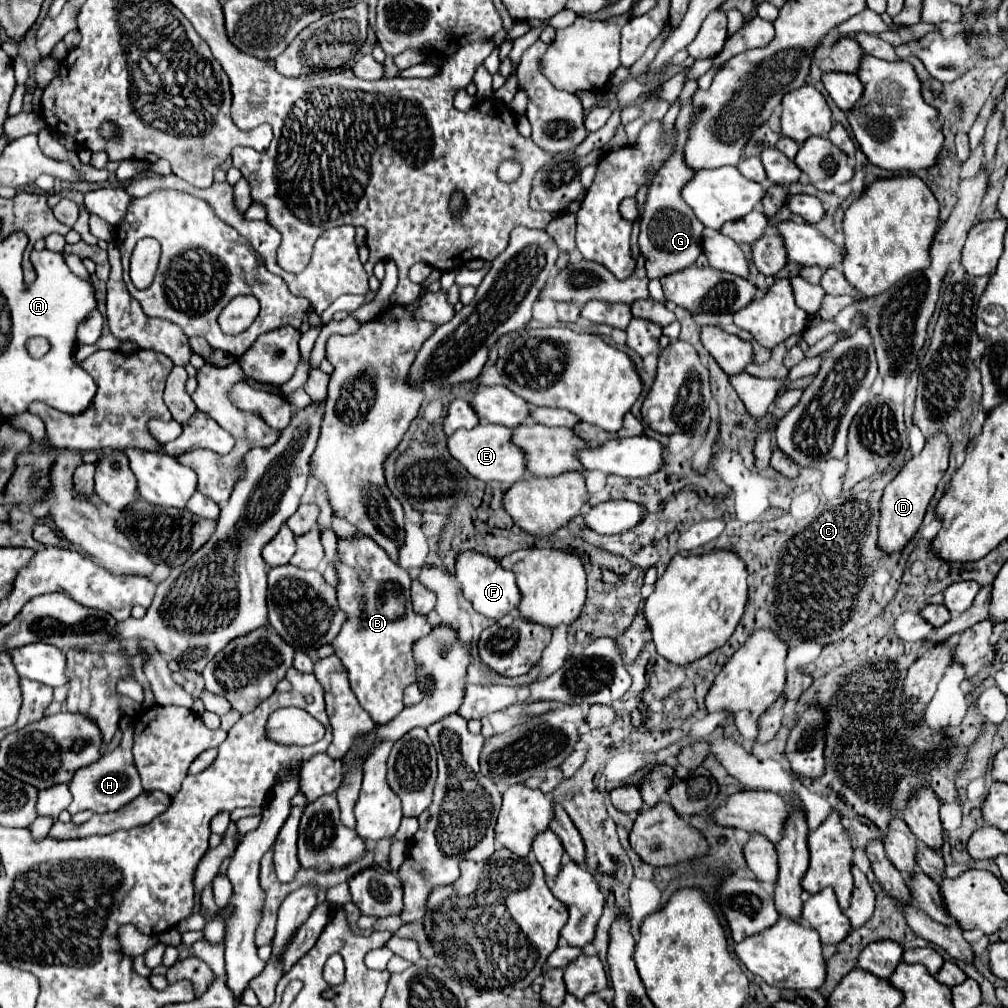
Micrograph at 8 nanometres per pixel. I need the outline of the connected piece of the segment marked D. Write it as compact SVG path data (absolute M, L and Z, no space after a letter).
M936 433L926 441L922 453L912 457L902 467L902 471L886 485L880 507L880 549L884 553L894 553L904 549L904 545L918 531L926 507L936 491L936 485L940 483L940 479L948 469L948 457L950 457L950 439L946 433Z

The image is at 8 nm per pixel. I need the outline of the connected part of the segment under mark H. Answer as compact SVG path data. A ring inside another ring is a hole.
M124 717L119 727L122 731L122 743L112 751L106 753L100 761L96 761L96 765L88 765L84 769L78 769L74 779L70 781L70 793L72 793L72 803L68 807L68 811L80 813L84 809L92 811L92 813L110 813L110 811L118 811L124 805L128 805L132 799L136 799L142 793L142 785L140 785L140 775L136 771L134 765L134 757L132 757L133 734L134 728L132 719Z

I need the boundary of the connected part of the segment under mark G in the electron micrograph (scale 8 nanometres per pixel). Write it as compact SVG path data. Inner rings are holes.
M686 103L680 109L680 115L676 119L676 129L678 129L676 153L668 159L668 165L664 165L664 169L660 169L660 173L654 177L654 181L648 187L648 197L646 197L646 203L642 209L642 219L640 219L640 251L646 259L646 275L650 279L660 279L666 273L686 269L702 253L704 225L698 221L698 217L692 213L692 209L684 203L684 199L680 195L684 185L696 173L684 161L684 145L688 139L688 131L694 123L696 111L698 109L692 103Z

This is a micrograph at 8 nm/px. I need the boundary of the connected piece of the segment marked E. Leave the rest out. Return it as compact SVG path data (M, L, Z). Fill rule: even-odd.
M478 423L474 429L458 429L448 437L448 449L476 479L512 485L526 471L526 455L512 443L512 429L494 423Z

